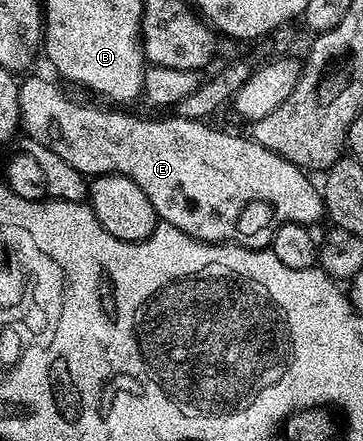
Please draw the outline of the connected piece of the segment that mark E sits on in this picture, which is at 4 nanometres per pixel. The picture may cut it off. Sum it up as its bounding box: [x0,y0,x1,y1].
[19,76,326,249]

